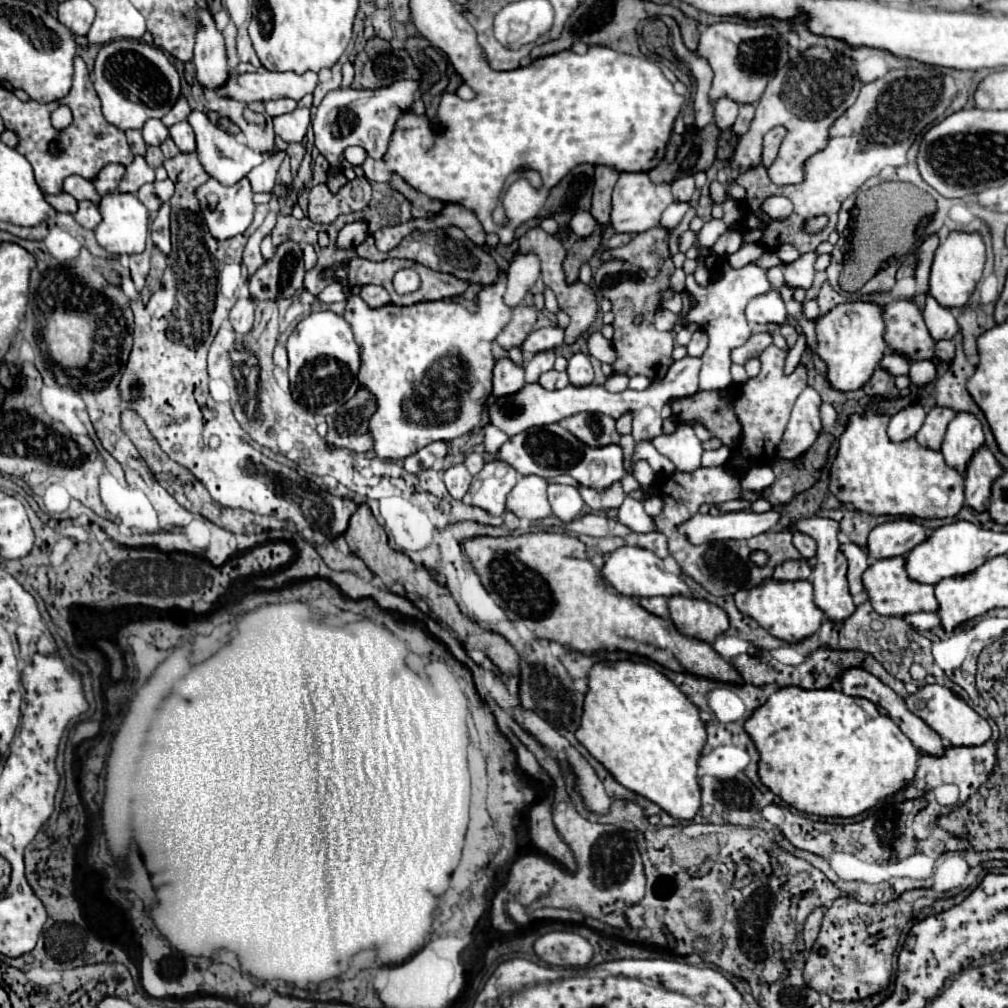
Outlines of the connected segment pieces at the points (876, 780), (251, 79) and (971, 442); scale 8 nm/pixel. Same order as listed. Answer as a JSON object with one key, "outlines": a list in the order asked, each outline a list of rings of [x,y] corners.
{"outlines":[[[[782,687],[744,723],[754,747],[760,753],[760,781],[786,805],[818,817],[854,817],[874,807],[880,799],[894,795],[914,779],[918,749],[900,727],[862,697],[848,697],[836,689]]],[[[266,71],[264,73],[232,73],[228,81],[214,89],[218,97],[228,97],[244,103],[252,101],[268,101],[278,97],[290,97],[300,101],[304,95],[312,93],[318,83],[316,73],[306,71],[304,75],[298,75],[294,71],[278,73],[278,71]]],[[[960,411],[948,423],[940,451],[950,467],[956,467],[960,473],[964,473],[972,453],[982,445],[984,445],[982,423],[972,413]]]]}

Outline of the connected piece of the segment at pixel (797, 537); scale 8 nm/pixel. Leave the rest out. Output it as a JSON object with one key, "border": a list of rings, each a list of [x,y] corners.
{"border":[[[794,531],[794,547],[800,551],[802,557],[806,559],[812,559],[814,553],[816,553],[816,541],[800,531]]]}

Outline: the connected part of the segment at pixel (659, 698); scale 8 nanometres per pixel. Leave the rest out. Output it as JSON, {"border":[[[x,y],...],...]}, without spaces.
{"border":[[[618,661],[614,665],[594,663],[588,673],[588,691],[582,707],[582,721],[576,731],[576,739],[598,759],[618,783],[626,789],[658,803],[668,815],[676,819],[692,819],[700,809],[698,787],[698,757],[706,743],[704,723],[698,707],[656,667],[642,661]]]}

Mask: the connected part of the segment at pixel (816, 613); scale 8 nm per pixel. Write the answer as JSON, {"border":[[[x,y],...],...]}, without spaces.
{"border":[[[768,579],[758,587],[736,591],[734,601],[736,601],[736,607],[740,609],[740,613],[752,617],[770,635],[784,639],[788,643],[796,643],[802,637],[808,637],[824,621],[824,611],[816,607],[814,595],[812,595],[812,583],[806,581],[806,579],[804,581]]]}

